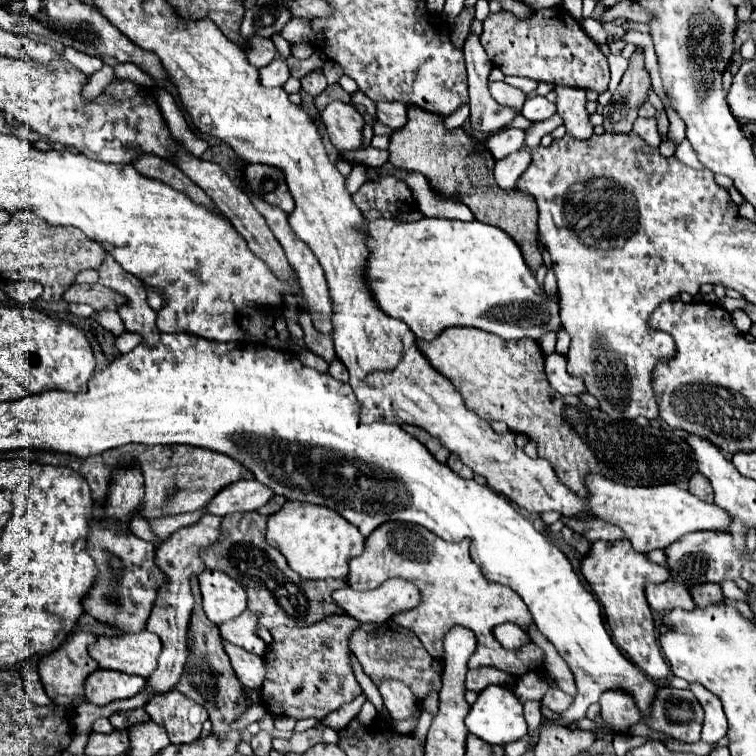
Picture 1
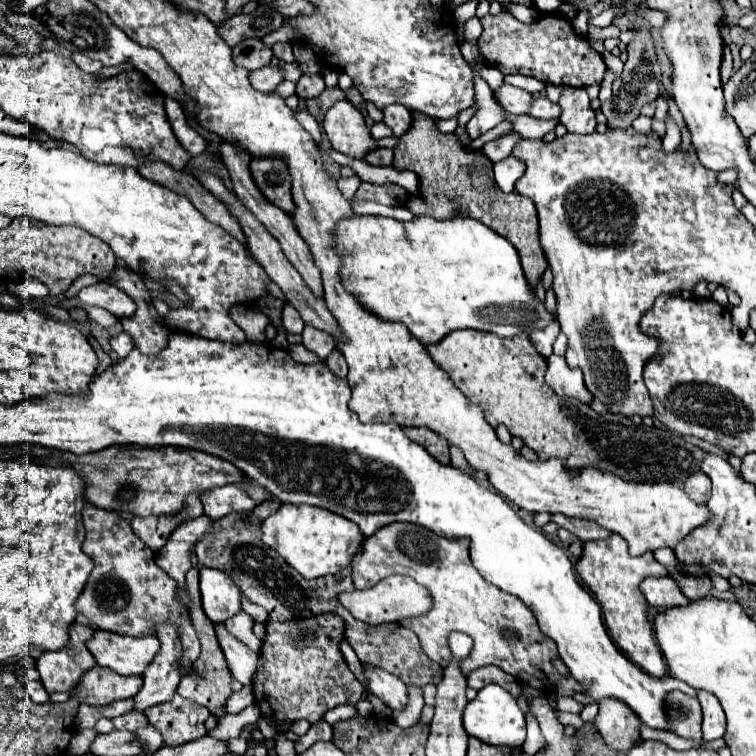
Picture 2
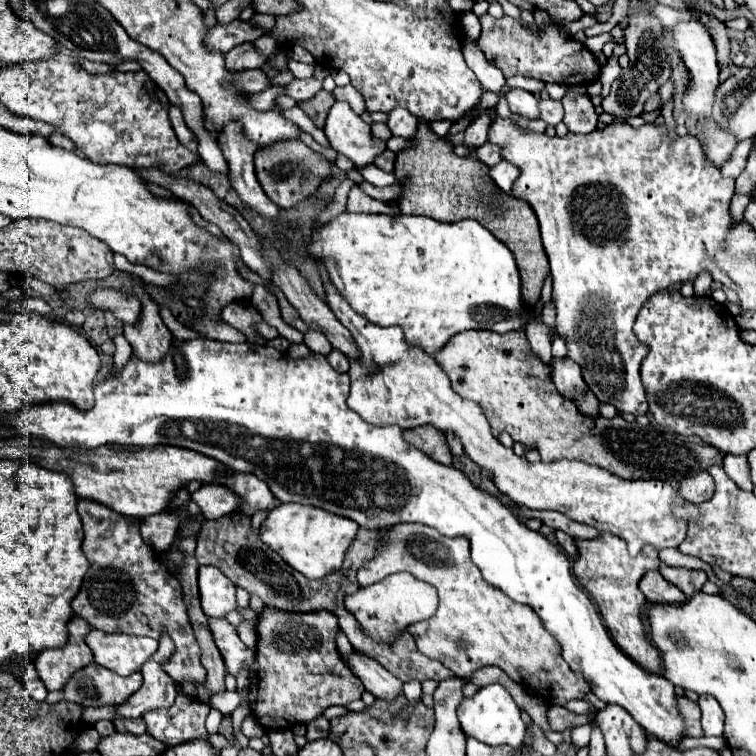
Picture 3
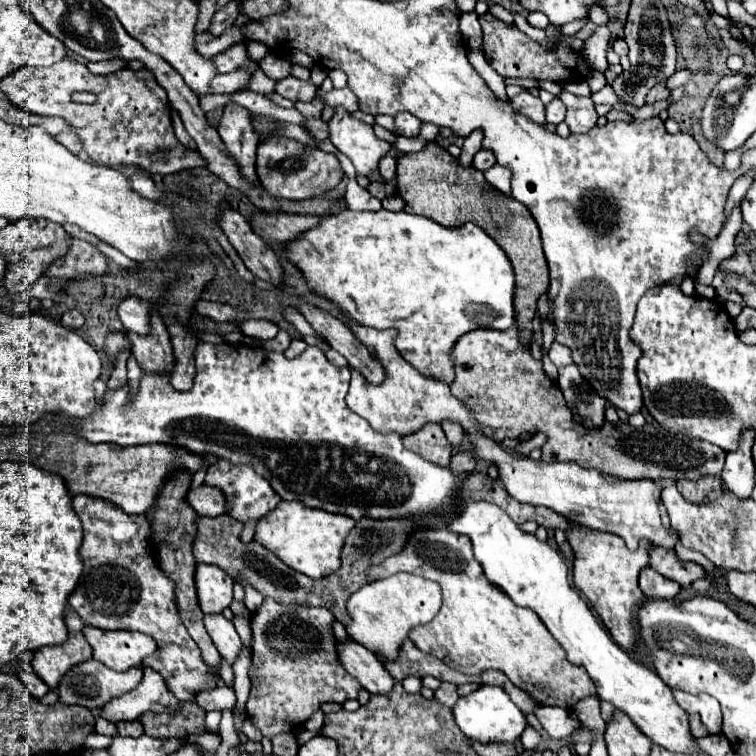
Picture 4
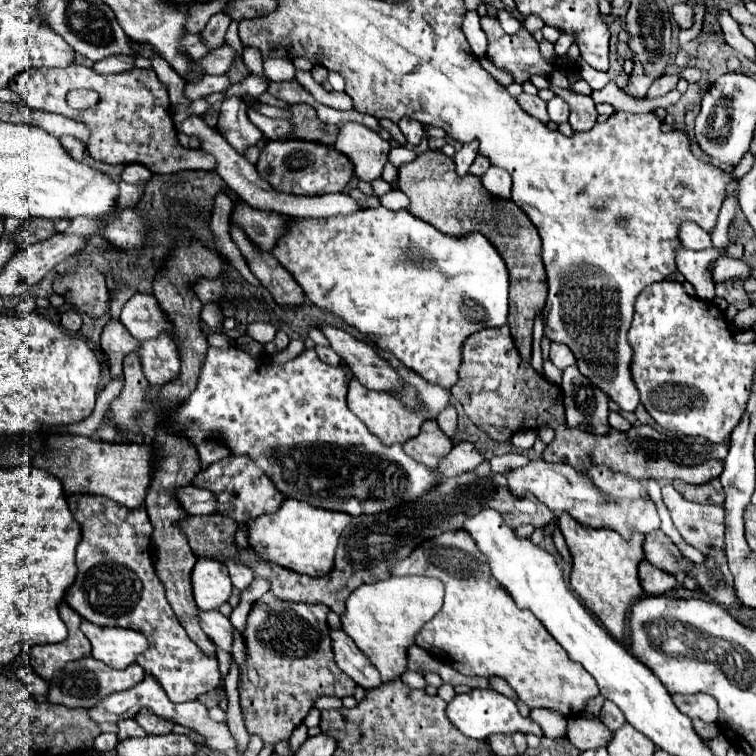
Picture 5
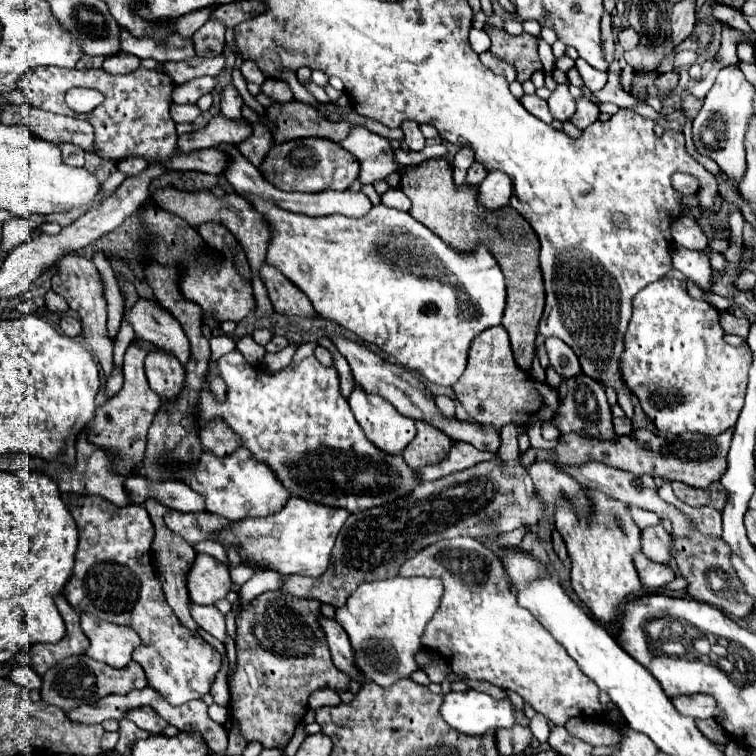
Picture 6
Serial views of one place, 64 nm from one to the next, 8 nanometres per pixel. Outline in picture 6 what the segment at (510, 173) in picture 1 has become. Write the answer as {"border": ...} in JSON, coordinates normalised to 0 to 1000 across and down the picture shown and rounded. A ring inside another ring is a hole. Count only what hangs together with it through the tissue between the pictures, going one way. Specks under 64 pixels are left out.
{"border":[[[651,225],[643,230],[643,235],[632,246],[635,254],[635,270],[643,275],[659,275],[669,272],[677,259],[677,238],[672,230]]]}

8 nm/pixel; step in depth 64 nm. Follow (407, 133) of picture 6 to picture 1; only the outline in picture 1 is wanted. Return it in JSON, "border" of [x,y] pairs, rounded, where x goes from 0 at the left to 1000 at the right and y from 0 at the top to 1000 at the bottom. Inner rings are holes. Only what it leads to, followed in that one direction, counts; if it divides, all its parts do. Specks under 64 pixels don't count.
{"border":[[[497,135],[500,161],[511,164],[519,172],[526,172],[537,164],[537,138],[532,135]]]}

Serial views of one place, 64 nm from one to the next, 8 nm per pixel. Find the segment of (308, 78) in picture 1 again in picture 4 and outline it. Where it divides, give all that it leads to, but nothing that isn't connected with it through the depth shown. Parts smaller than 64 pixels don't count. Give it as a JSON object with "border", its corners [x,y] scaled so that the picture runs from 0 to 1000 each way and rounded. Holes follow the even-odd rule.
{"border":[[[381,101],[365,111],[365,122],[386,135],[410,135],[418,127],[418,119],[421,114],[413,106],[394,106],[389,101]]]}

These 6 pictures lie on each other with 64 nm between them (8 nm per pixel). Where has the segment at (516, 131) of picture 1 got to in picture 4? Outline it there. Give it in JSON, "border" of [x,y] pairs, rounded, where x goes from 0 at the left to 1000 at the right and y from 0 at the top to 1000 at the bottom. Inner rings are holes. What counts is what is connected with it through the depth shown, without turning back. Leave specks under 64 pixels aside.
{"border":[[[640,196],[630,201],[627,214],[624,214],[624,220],[632,222],[632,225],[646,225],[646,222],[653,220],[653,217],[656,217],[656,206],[653,206],[653,201],[651,201],[651,198],[640,198]]]}

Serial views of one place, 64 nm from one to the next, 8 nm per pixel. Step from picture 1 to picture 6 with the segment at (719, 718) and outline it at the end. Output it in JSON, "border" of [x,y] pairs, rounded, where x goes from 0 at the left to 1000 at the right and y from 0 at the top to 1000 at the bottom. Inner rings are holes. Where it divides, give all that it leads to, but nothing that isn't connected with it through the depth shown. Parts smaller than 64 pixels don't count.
{"border":[[[915,918],[915,921],[897,921],[889,923],[889,931],[894,934],[894,939],[902,947],[913,947],[913,950],[944,950],[944,939],[947,939],[947,929],[944,923],[939,923],[939,918]]]}

